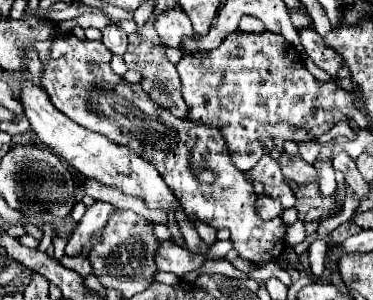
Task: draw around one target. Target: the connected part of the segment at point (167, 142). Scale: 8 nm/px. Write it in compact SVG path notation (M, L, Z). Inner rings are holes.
M74 34L58 36L50 46L50 58L42 62L40 84L54 106L58 106L70 120L92 132L106 134L106 138L120 146L130 146L136 154L148 160L190 218L214 228L228 228L232 232L232 244L242 258L254 264L278 260L286 246L284 236L288 226L282 224L282 218L262 220L256 214L252 184L248 184L242 172L236 170L222 132L172 116L170 110L152 102L140 84L130 84L114 74L110 60L112 52L102 42L80 40ZM204 170L214 174L212 184L198 180L198 174Z

